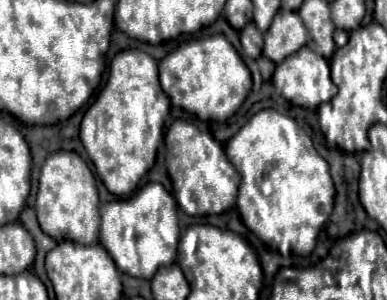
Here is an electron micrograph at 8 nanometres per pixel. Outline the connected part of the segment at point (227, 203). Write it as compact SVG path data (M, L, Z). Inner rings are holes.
M178 119L168 127L148 180L164 185L184 213L198 217L218 215L230 209L240 185L240 175L228 161L222 143L218 143L211 132L201 131L194 123L184 119Z

